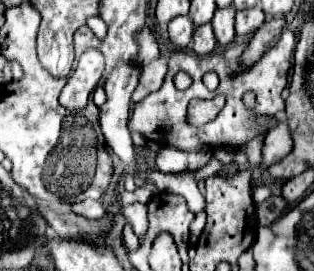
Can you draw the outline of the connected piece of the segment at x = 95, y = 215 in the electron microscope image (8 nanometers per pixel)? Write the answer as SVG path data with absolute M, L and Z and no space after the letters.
M98 200L78 202L78 204L72 204L70 208L72 208L72 212L76 212L76 214L80 214L80 216L84 216L84 218L90 218L90 220L98 220L98 218L102 218L104 212L106 212L104 206L102 206L102 202L98 202Z

